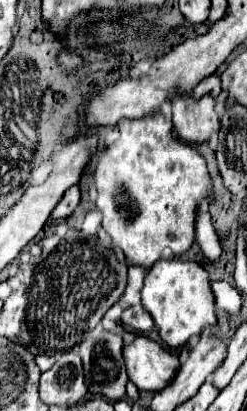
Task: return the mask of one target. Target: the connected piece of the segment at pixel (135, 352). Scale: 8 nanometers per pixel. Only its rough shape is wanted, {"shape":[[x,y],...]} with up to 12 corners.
{"shape":[[143,335],[125,345],[139,391],[165,389],[179,369],[175,353]]}

